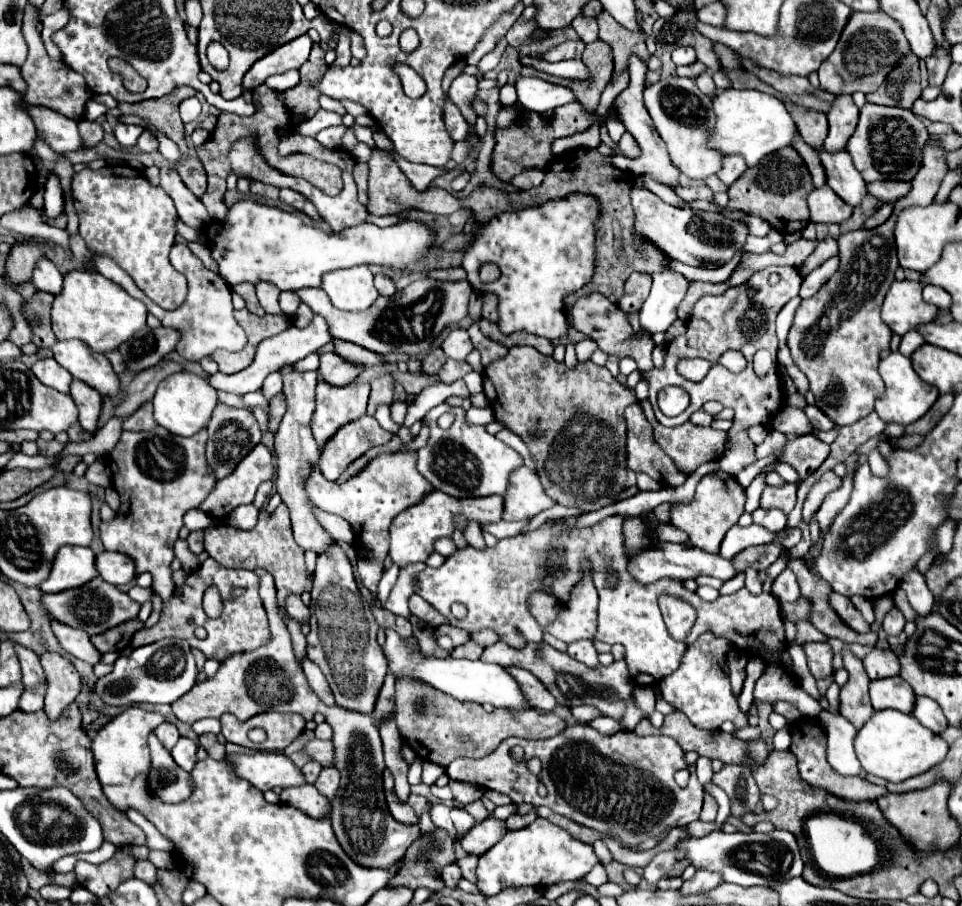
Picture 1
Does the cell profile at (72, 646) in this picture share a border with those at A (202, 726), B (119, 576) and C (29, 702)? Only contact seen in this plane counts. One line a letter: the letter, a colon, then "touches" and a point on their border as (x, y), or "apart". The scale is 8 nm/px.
A: apart
B: apart
C: apart

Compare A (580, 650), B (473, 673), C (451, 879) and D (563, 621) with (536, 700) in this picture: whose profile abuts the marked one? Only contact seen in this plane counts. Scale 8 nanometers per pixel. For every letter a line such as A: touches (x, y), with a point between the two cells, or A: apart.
A: apart
B: touches (519, 686)
C: apart
D: apart

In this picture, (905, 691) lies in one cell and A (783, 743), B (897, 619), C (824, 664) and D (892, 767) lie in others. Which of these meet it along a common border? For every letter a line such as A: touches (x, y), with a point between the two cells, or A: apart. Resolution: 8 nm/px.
A: apart
B: apart
C: apart
D: touches (894, 709)

